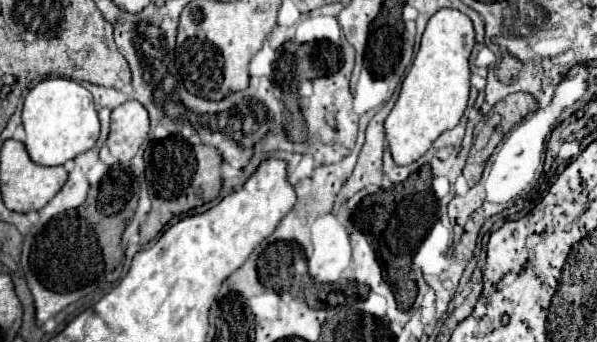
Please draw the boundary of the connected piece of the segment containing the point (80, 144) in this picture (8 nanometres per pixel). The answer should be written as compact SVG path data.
M65 77L43 79L35 85L25 97L21 119L27 131L25 147L37 165L63 165L89 151L99 139L99 117L93 95L81 83Z

